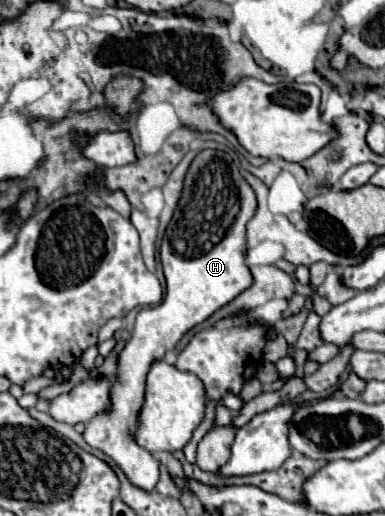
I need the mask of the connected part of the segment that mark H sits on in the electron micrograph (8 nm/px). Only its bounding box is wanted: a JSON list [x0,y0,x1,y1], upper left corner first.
[83,151,257,491]

